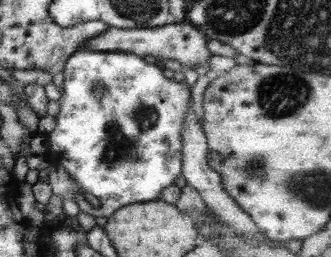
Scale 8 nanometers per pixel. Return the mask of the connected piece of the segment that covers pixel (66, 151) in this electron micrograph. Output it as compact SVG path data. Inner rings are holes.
M80 48L69 57L65 62L64 81L61 97L58 99L60 103L60 111L55 117L57 125L55 128L46 135L49 146L44 154L45 159L53 166L62 167L74 179L78 185L78 198L77 203L81 211L90 213L93 217L106 217L110 218L117 210L125 205L131 206L131 203L152 202L160 199L160 195L169 186L175 183L177 177L183 174L183 159L184 159L184 128L187 126L187 111L189 107L189 90L190 86L186 83L173 81L167 79L161 71L161 67L151 65L151 61L147 63L145 59L141 59L139 55L133 55L132 52L104 52L104 51L91 51ZM101 84L106 87L105 91L94 91L94 87Z

